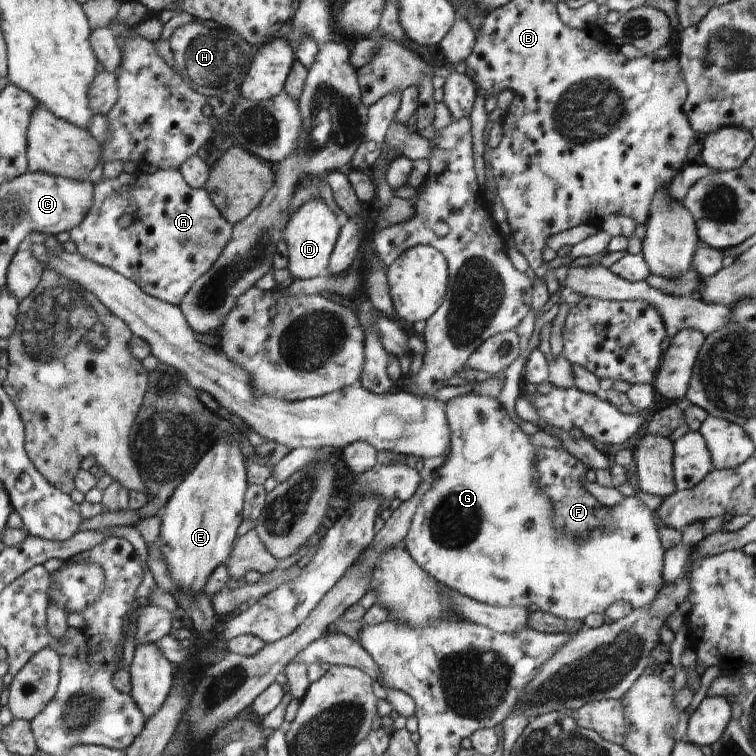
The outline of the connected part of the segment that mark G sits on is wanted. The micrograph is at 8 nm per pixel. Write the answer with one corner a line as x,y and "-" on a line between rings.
471,392
449,399
445,402
445,406
448,422
454,432
454,436
451,437
450,451
442,466
436,470
437,478
434,480
434,484
430,486
430,490
420,500
420,504
418,504
418,508
414,512
408,534
406,534
402,543
410,552
412,558
432,578
445,585
447,589
456,590
456,592
460,592
460,594
472,600
490,606
518,606
528,609
532,604
535,604
536,608
542,612
571,621
583,621
592,613
605,615
605,610
610,608
611,604
616,601
629,602
633,609
648,610
651,608
658,590
664,586
662,558
665,555
665,550
662,548
660,540
658,540
658,526
656,525
656,518
652,514
653,510
650,510
639,497
621,497
618,506
609,508
612,517
615,519
612,532
596,530
586,540
568,538
568,535
564,534
563,531
556,530
554,503
551,498
548,498
547,494
544,494
543,490
540,490
538,475
535,474
536,446
530,440
531,435
510,418
504,406
496,398
488,398
488,396
480,396

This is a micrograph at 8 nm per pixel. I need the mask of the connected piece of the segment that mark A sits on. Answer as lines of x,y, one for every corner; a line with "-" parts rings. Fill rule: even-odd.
160,168
158,171
152,174
145,173
126,173
122,172
116,178
109,178
108,176
102,176
100,181
95,184
95,205
91,210
91,213
86,217
83,224
77,226
74,230
71,230
71,240
77,244
77,250
84,254
86,258
94,260
96,263
100,263
104,266
112,267
112,270
118,271
124,278
132,279
132,282
137,282
152,298
160,299
162,302
172,303
174,306
179,306
186,296
188,290
192,288
192,285
207,273
212,268
212,265
219,260
220,254
231,242
231,234
234,232
234,226
223,217
223,213
219,210
219,207
211,201
210,192
205,188
196,189
192,187
183,174
174,168
-
124,215
131,215
132,222
127,228
123,228
119,224
119,220

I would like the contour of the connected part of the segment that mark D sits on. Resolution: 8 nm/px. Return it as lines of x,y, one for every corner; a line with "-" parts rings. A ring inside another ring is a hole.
312,198
304,202
294,214
287,226
287,237
285,245
289,250
287,270
291,272
294,279
311,279
318,277
320,273
326,272
334,253
335,245
338,244
340,226
338,218
332,214
332,210
322,202

